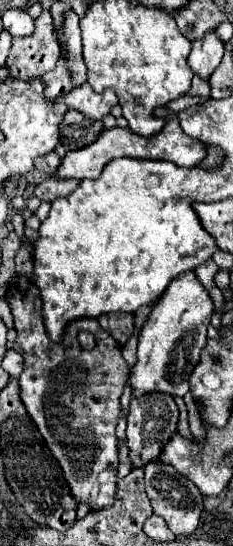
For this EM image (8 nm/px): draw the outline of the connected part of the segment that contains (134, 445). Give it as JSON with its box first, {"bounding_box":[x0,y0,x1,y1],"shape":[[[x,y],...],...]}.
{"bounding_box":[127,394,179,466],"shape":[[[145,394],[143,398],[131,398],[129,414],[127,414],[127,446],[131,450],[129,458],[133,466],[145,466],[155,460],[177,428],[179,410],[171,394]]]}

